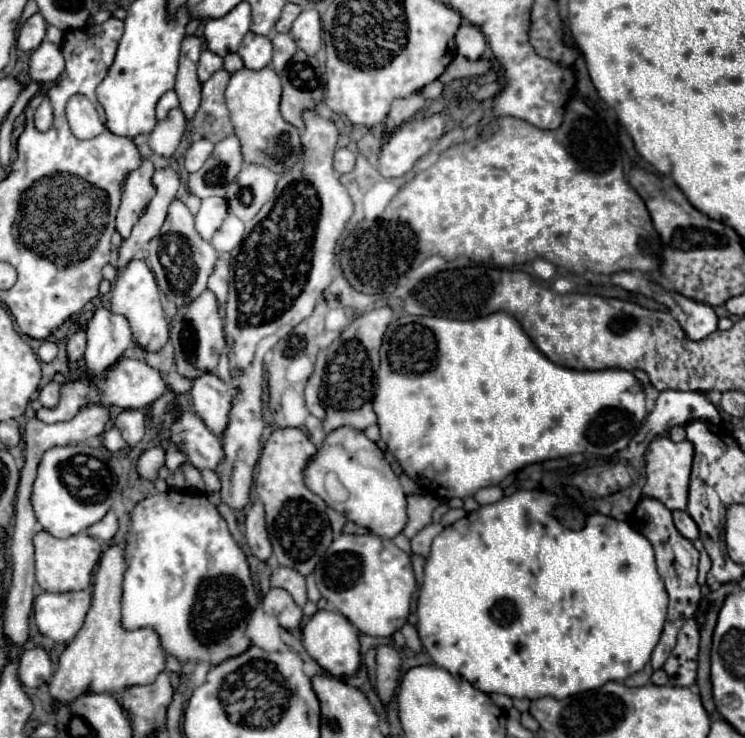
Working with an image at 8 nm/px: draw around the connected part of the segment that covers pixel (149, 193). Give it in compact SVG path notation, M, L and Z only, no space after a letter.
M145 159L143 165L139 169L131 171L125 179L121 205L119 205L117 221L115 221L115 229L119 231L119 235L123 239L129 237L131 227L137 223L137 219L143 213L143 209L147 207L149 199L155 195L155 189L151 185L153 171L155 171L153 163Z

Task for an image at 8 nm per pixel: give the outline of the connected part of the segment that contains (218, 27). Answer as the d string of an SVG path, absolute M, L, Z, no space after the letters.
M241 1L233 11L223 15L221 19L205 21L205 41L207 47L217 55L227 55L229 51L237 51L243 35L249 31L249 3Z

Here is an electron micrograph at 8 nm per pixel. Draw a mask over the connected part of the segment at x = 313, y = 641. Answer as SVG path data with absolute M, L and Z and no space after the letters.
M319 609L303 627L303 645L307 653L333 677L347 677L353 675L361 663L359 655L359 637L357 627L349 623L339 611L333 609Z

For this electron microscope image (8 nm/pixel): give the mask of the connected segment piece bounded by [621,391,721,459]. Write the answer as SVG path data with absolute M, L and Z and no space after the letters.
M663 391L659 393L659 399L655 403L655 409L649 413L647 417L647 423L639 429L639 433L631 439L629 447L621 453L623 459L631 459L631 457L643 457L645 453L645 445L659 437L659 435L665 435L669 429L677 427L677 425L687 425L691 421L709 421L709 423L719 423L721 421L721 415L719 415L719 409L717 405L713 405L711 401L711 395L701 395L701 391Z

